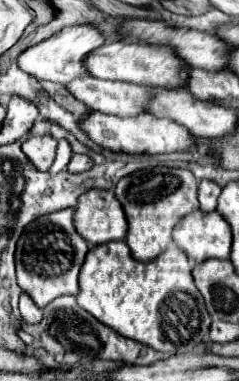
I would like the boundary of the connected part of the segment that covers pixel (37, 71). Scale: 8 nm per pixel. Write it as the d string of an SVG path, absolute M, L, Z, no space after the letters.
M82 25L82 27L66 27L60 33L52 35L50 39L26 49L24 53L20 53L20 67L30 73L36 79L44 79L44 81L52 81L58 85L68 85L70 81L88 75L86 69L86 57L88 53L92 53L94 49L104 45L104 37L100 31L96 31L90 25Z

